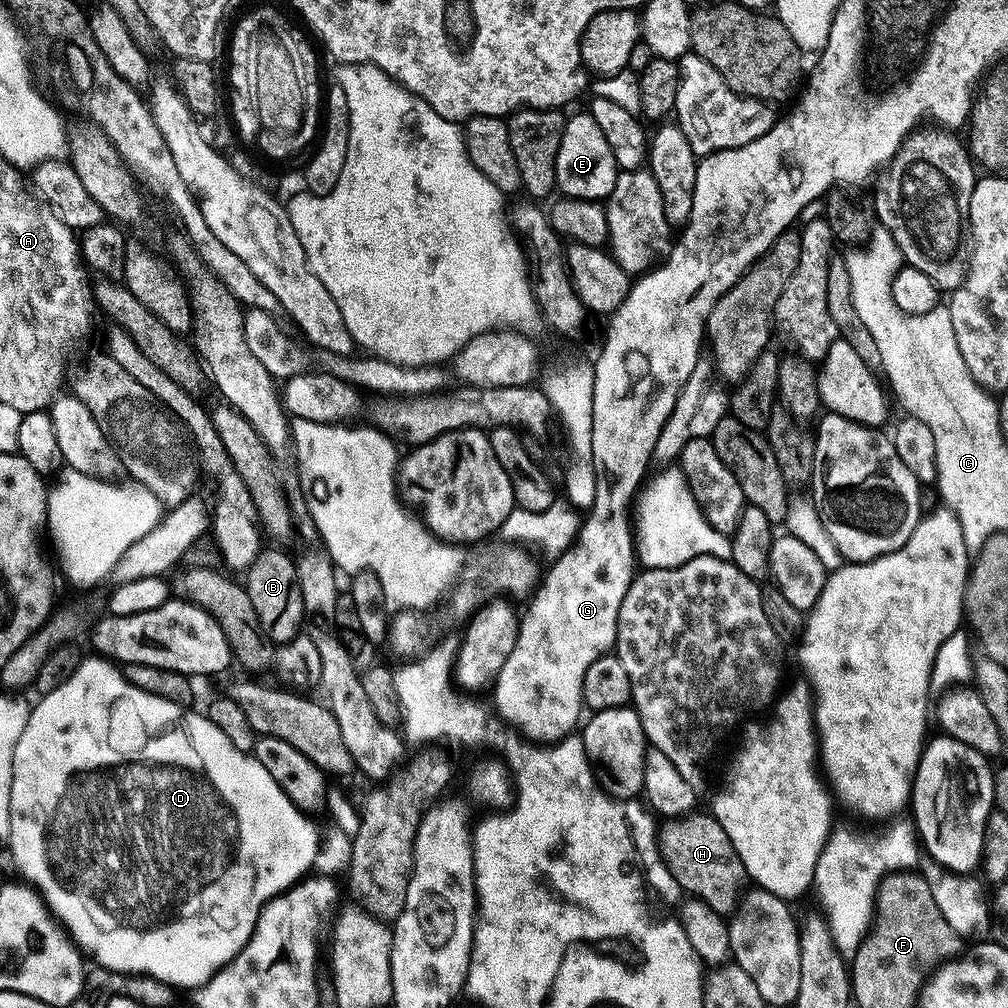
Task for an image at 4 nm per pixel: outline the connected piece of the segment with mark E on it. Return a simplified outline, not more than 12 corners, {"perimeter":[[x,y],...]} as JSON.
{"perimeter":[[591,111],[558,137],[556,188],[607,201],[616,157]]}

